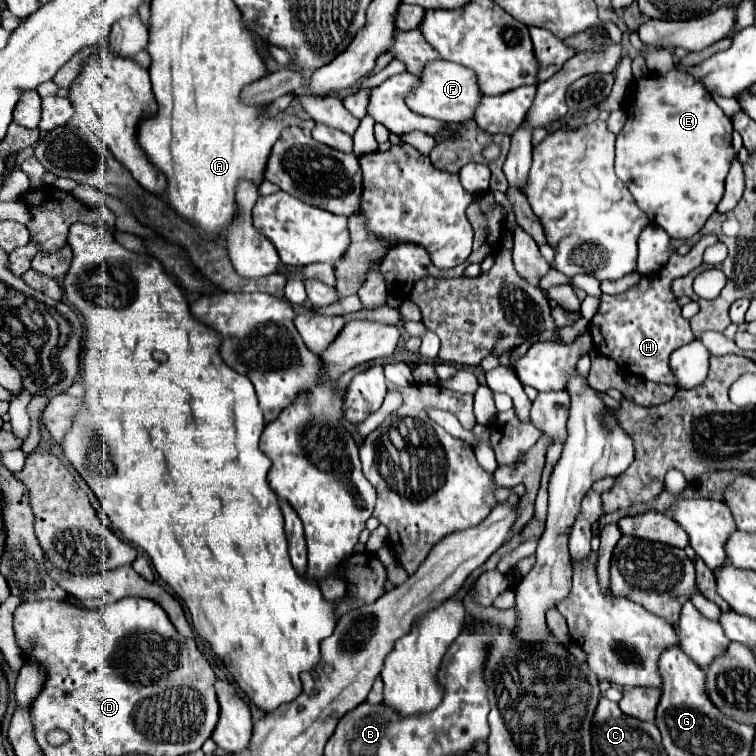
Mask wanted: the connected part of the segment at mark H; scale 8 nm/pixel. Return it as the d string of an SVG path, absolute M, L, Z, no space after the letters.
M701 240L689 250L687 256L674 252L659 272L641 276L637 286L621 294L601 294L601 304L589 328L595 350L601 356L615 360L619 370L625 374L633 374L641 380L651 380L657 384L675 386L675 378L669 368L669 356L675 348L695 340L695 336L689 328L689 322L681 316L681 308L675 304L671 282L695 270L701 264L705 248L711 244L715 244L715 240Z

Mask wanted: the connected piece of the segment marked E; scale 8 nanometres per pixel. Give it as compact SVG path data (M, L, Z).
M673 68L667 74L645 76L635 80L633 92L627 106L627 122L617 134L617 158L615 172L625 182L629 192L649 220L661 226L671 238L691 238L697 234L707 218L717 210L717 204L723 196L723 184L731 160L735 158L731 146L731 118L713 102L707 88L691 78L691 74Z

